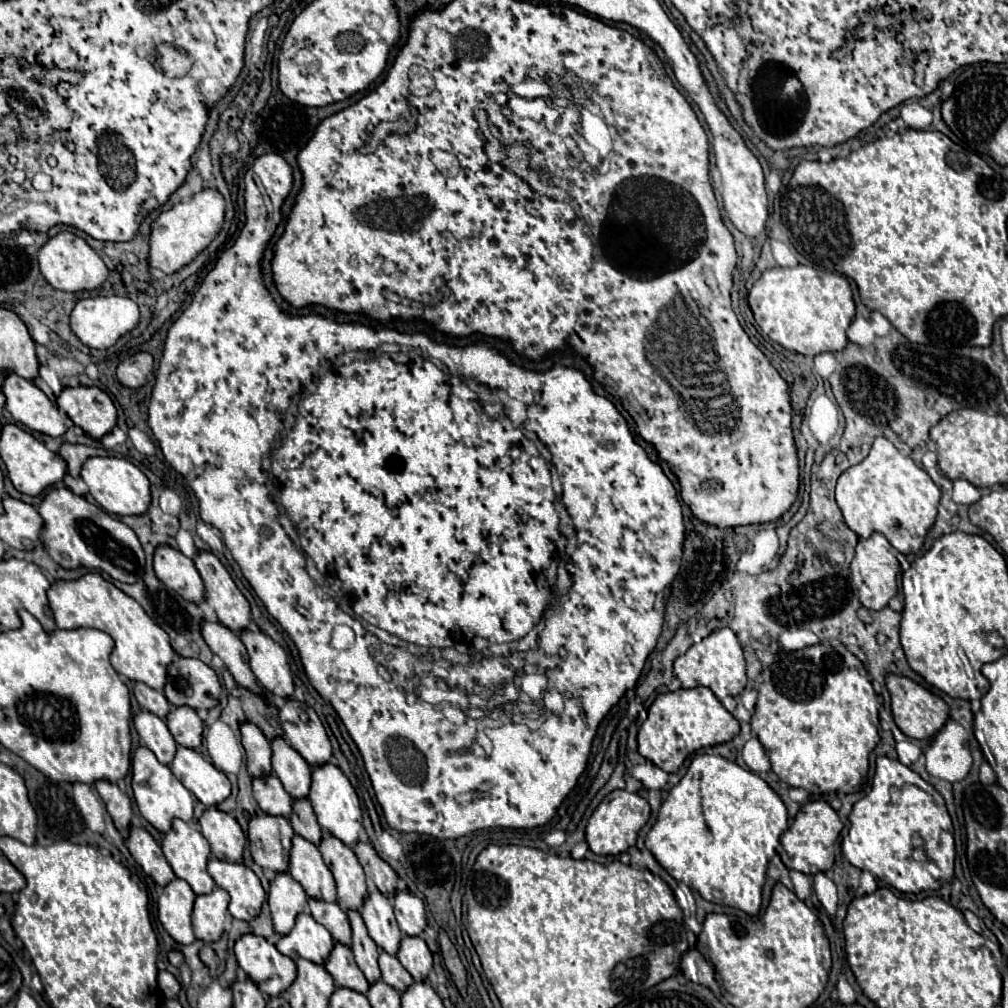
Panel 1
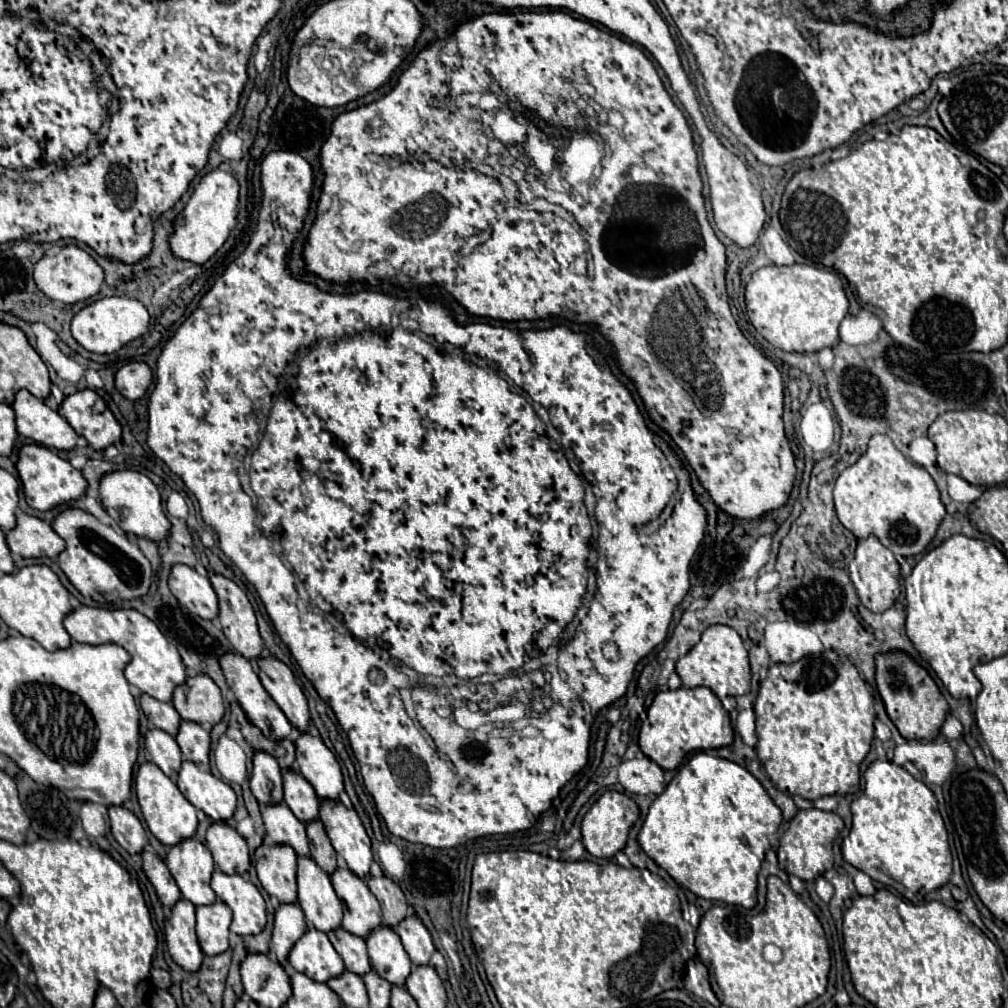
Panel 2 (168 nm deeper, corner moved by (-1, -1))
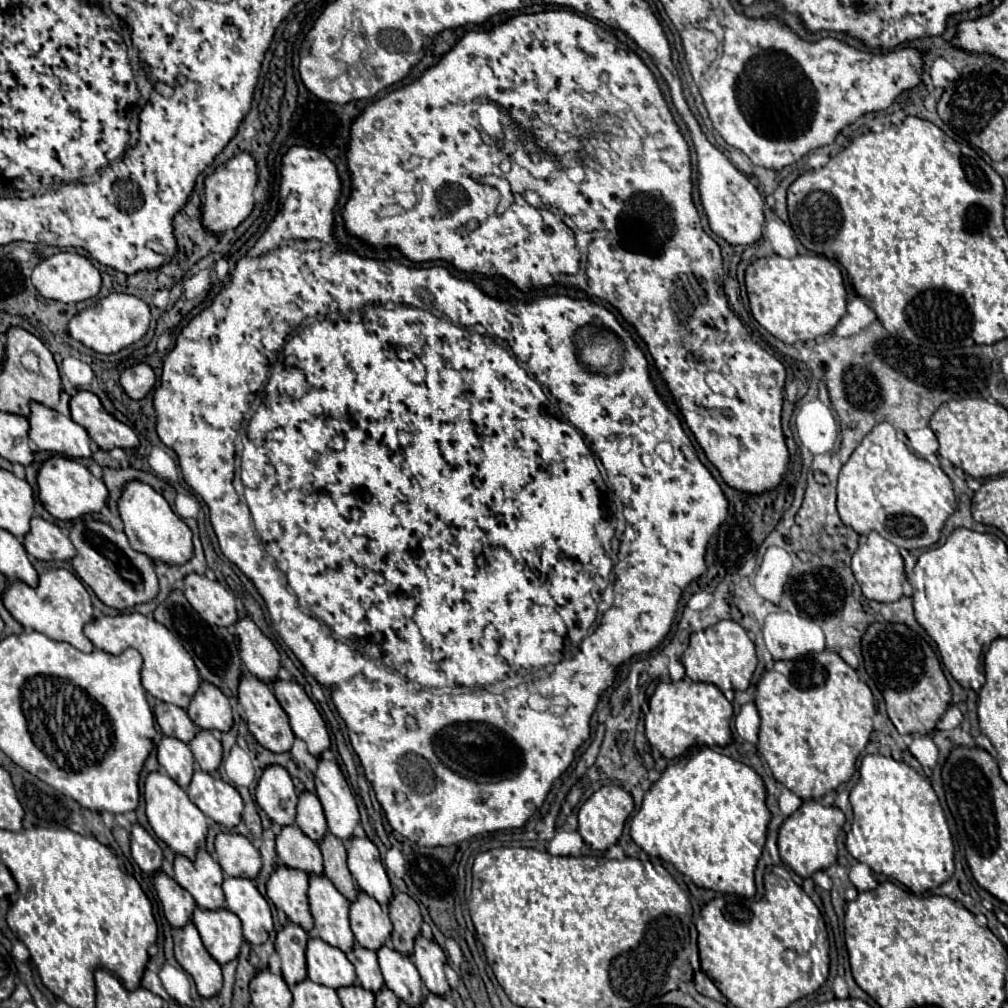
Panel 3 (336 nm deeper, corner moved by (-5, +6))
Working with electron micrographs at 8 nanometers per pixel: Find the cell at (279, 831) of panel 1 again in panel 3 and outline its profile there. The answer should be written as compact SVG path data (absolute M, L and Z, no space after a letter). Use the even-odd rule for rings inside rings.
M278 867L266 885L268 899L276 909L284 911L288 921L300 925L304 931L314 927L308 909L308 875L302 871L290 871L288 867Z

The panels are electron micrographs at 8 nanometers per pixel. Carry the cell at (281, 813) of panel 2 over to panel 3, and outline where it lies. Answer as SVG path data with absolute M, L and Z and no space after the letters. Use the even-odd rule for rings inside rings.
M296 825L282 827L282 831L276 837L276 853L280 857L280 863L304 871L308 875L324 875L322 867L322 853L318 843L312 839L306 839L302 831Z

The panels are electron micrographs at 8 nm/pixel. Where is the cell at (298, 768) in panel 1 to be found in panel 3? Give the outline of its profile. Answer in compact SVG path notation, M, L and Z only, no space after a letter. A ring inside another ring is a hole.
M306 791L306 795L300 793L300 801L298 801L298 815L296 815L296 825L302 829L302 833L306 837L310 837L312 841L320 841L326 833L326 817L322 811L322 805L318 801L316 795L310 795Z

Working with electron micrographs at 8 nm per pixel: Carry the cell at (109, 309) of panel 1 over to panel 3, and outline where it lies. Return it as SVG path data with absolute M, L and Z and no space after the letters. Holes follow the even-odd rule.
M108 295L102 301L98 301L96 305L86 307L84 311L76 313L70 319L70 335L84 343L88 349L96 351L96 353L104 353L104 355L112 355L118 353L120 349L140 341L150 325L150 309L146 303L142 303L142 299L134 297L134 295Z

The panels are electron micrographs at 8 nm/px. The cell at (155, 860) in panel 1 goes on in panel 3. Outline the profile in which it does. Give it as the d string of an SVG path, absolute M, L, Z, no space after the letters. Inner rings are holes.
M166 873L154 875L154 887L158 893L158 899L164 909L166 921L174 927L180 929L186 923L190 923L190 917L196 909L196 903L188 891L178 887L174 879L170 879Z

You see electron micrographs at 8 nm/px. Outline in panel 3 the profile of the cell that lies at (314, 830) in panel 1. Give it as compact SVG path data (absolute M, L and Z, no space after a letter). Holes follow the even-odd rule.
M328 833L326 839L322 839L320 843L320 851L324 855L324 875L348 901L356 901L358 889L346 865L346 859L348 859L346 843L342 839L334 839L334 835Z

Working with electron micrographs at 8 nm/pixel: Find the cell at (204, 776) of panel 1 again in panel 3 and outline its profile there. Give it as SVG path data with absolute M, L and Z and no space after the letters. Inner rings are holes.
M196 769L186 793L190 801L218 825L232 829L240 823L244 803L236 787L228 785L226 781Z

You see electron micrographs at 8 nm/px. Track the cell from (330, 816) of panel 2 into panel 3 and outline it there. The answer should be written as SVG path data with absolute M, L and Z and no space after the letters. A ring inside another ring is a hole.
M354 837L350 841L348 869L360 891L376 899L384 909L390 905L394 889L382 865L380 853L368 837Z

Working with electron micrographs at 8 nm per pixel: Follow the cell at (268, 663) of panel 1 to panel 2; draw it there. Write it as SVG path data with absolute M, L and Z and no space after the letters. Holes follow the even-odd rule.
M274 656L256 658L256 668L262 686L274 698L274 702L280 706L292 726L296 726L298 730L306 730L310 720L308 702L304 692L296 684L292 670Z

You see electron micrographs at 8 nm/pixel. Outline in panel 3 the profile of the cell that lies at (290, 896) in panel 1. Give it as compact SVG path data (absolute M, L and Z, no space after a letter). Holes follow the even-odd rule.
M288 923L276 937L276 953L282 959L282 977L288 987L294 987L308 977L304 957L306 943L308 933L302 931L302 927L294 927L294 923Z

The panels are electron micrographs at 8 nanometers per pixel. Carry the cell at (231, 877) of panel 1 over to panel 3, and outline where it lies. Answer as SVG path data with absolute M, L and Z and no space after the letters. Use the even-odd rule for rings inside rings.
M228 877L222 883L226 893L226 909L240 917L244 939L252 945L262 945L272 933L272 913L268 901L258 893L254 881L244 877Z

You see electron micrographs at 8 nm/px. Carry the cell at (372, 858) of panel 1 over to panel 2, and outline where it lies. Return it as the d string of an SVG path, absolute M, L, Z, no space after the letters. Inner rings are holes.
M370 874L366 884L382 906L382 924L394 928L408 914L408 904L406 904L404 892L400 890L400 886L394 880L390 880L386 876Z

